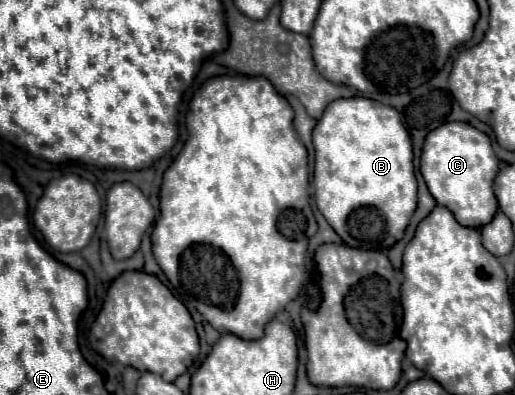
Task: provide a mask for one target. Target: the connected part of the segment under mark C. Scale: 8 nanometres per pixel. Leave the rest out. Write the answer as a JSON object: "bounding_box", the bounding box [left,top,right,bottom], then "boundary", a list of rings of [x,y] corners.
{"bounding_box":[419,123,499,229],"boundary":[[[443,123],[425,137],[419,169],[435,201],[447,207],[463,227],[479,229],[493,219],[497,211],[493,179],[499,171],[499,159],[485,133],[467,123]]]}

